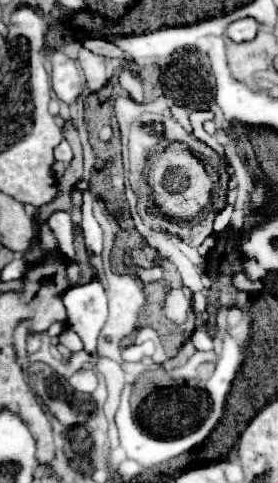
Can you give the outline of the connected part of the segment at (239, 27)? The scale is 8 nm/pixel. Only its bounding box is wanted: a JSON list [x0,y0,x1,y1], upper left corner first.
[226,18,258,42]

